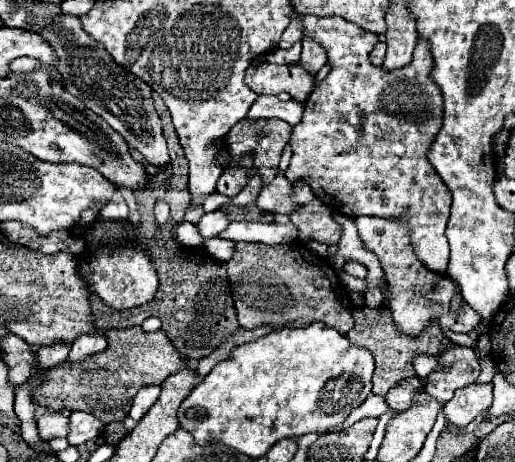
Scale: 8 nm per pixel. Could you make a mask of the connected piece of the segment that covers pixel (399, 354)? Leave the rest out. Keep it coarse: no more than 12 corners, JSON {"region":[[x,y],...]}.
{"region":[[356,307],[348,341],[374,355],[372,393],[414,377],[416,353],[440,355],[448,337],[430,323],[400,335],[392,311]]}

